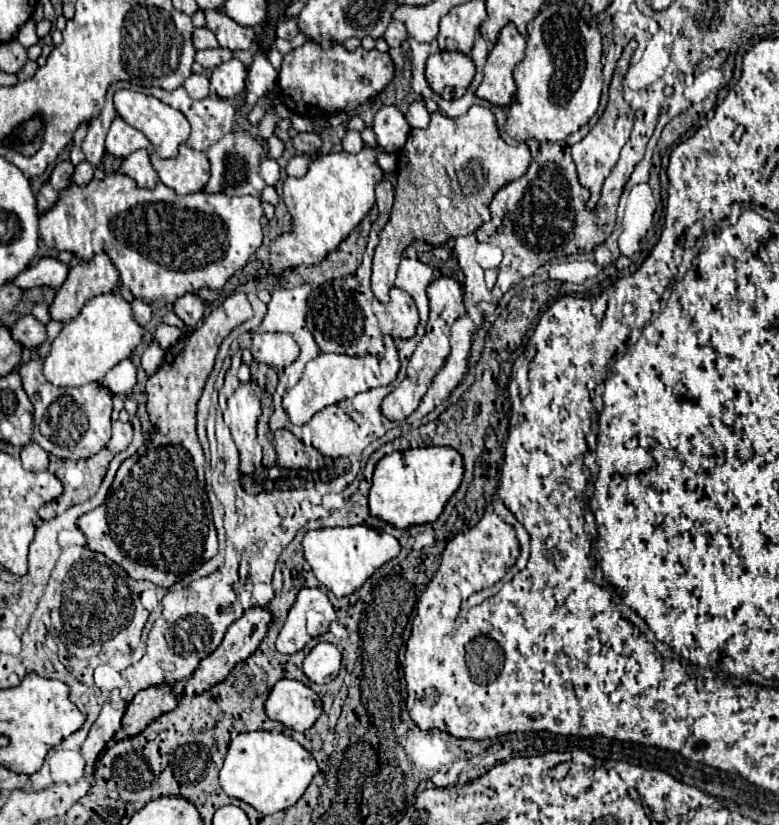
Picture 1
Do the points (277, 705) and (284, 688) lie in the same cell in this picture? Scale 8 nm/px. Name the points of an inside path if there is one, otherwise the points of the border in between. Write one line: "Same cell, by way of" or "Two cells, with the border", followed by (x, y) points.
Same cell, by way of (277, 697)

